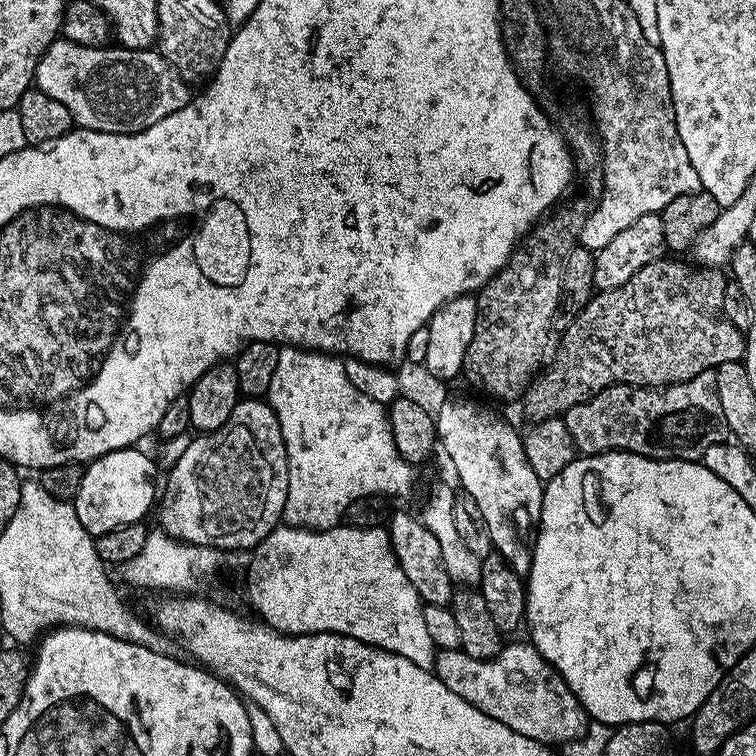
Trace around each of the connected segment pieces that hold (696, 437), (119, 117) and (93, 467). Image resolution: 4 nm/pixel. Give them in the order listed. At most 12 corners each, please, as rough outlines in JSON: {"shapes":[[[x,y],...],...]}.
{"shapes":[[[715,371],[611,384],[562,419],[577,453],[699,461],[728,432]],[[57,38],[34,84],[79,127],[141,132],[185,108],[159,51]],[[139,447],[84,469],[74,503],[93,538],[139,524],[158,500]]]}

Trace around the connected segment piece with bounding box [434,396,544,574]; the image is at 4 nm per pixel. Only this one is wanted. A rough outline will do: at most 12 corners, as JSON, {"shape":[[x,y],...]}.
{"shape":[[472,396],[435,409],[439,447],[493,549],[526,574],[520,528],[544,484],[521,433]]}

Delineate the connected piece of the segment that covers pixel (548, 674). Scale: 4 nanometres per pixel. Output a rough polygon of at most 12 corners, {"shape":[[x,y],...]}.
{"shape":[[531,642],[489,660],[442,648],[439,680],[543,744],[590,723]]}

